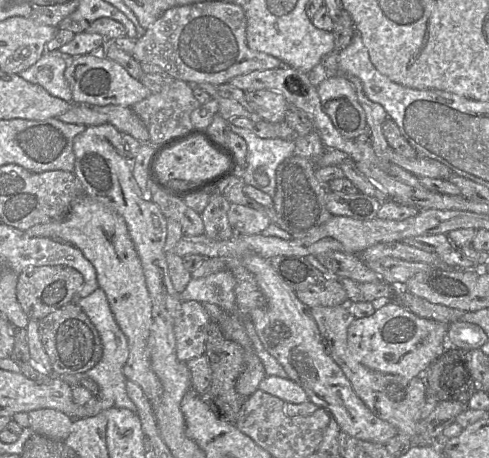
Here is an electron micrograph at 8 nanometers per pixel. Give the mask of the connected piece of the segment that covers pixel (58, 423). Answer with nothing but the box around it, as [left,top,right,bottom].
[28,409,74,441]

